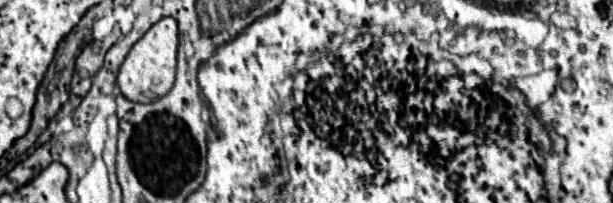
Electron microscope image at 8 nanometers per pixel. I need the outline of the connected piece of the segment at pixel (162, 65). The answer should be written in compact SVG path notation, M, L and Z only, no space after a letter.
M161 18L147 34L129 50L125 62L119 68L117 86L121 94L131 102L153 102L165 96L175 82L177 66L177 22L173 18Z

